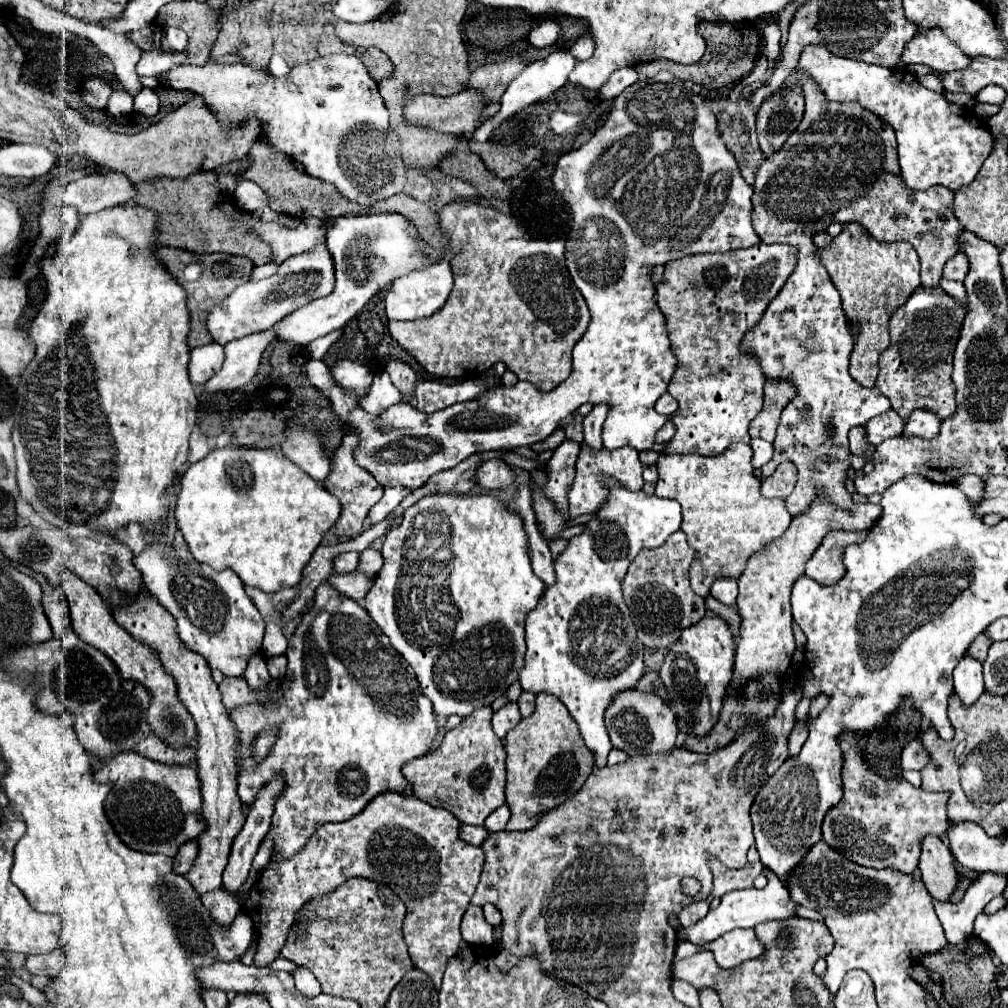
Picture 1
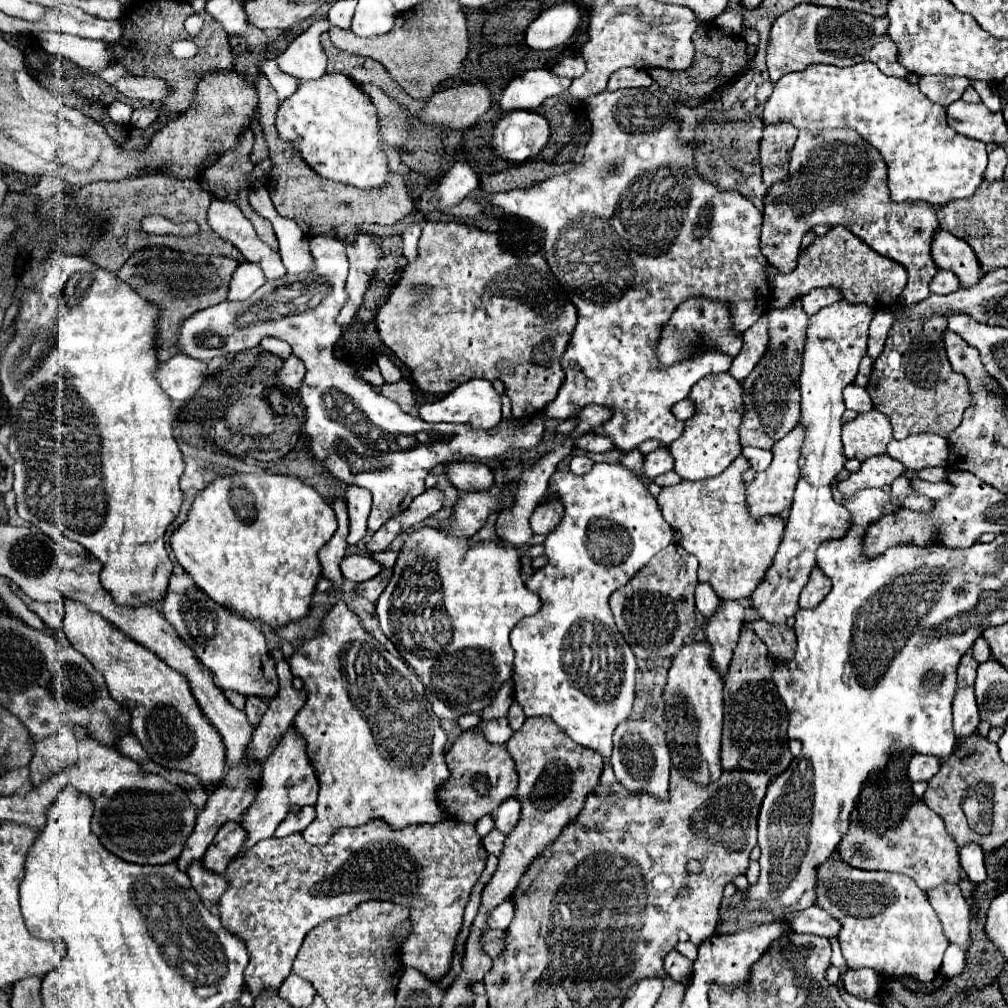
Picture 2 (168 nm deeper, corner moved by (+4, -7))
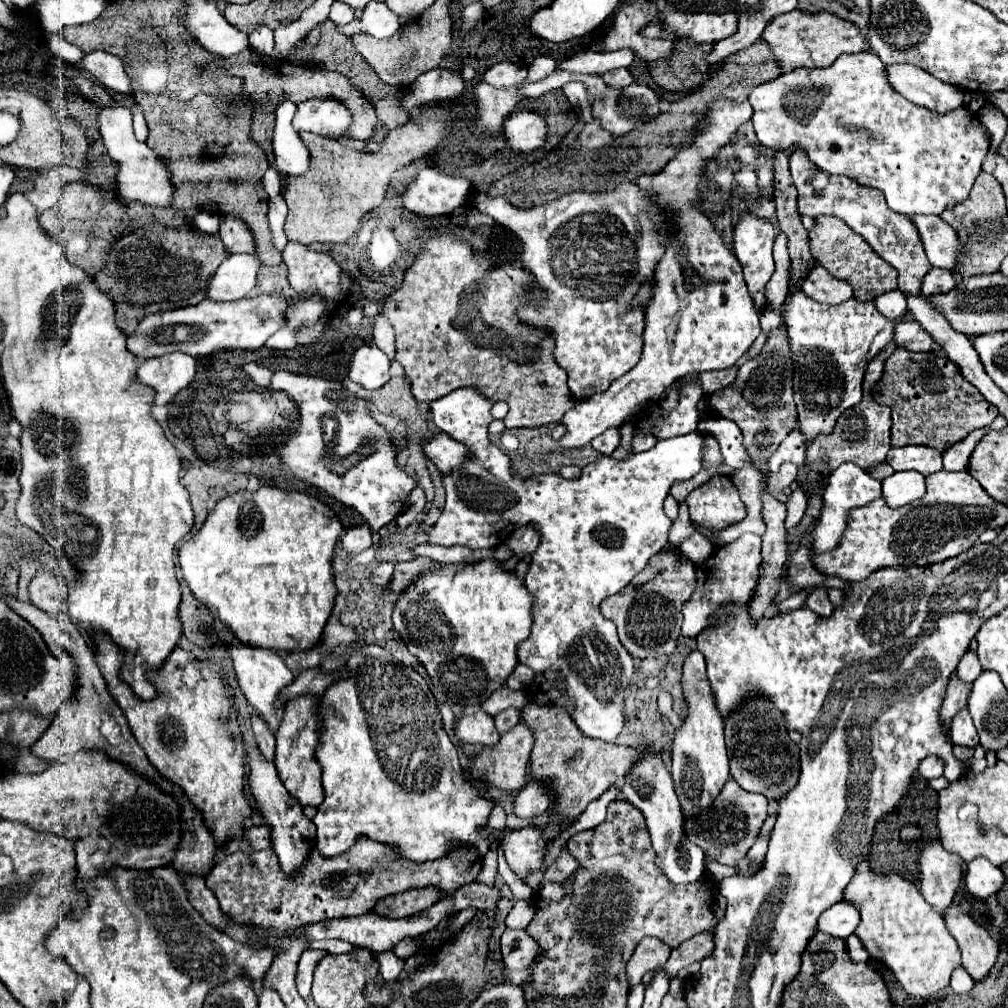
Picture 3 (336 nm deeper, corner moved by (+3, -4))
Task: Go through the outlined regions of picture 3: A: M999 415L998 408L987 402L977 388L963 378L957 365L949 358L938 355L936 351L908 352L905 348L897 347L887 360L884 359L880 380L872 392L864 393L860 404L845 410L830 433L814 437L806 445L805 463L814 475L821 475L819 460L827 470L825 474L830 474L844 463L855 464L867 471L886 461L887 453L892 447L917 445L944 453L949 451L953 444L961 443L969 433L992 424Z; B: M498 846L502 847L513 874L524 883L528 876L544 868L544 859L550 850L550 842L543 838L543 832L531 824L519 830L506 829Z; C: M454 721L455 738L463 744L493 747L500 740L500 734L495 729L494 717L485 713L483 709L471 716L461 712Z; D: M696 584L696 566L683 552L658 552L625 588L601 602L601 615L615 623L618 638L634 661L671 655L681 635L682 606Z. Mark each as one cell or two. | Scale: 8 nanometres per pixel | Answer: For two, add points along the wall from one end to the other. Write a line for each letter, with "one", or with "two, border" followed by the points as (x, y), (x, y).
A: two, border (870, 393), (880, 405), (886, 405), (891, 411), (889, 429), (891, 447)
B: one
C: one
D: one

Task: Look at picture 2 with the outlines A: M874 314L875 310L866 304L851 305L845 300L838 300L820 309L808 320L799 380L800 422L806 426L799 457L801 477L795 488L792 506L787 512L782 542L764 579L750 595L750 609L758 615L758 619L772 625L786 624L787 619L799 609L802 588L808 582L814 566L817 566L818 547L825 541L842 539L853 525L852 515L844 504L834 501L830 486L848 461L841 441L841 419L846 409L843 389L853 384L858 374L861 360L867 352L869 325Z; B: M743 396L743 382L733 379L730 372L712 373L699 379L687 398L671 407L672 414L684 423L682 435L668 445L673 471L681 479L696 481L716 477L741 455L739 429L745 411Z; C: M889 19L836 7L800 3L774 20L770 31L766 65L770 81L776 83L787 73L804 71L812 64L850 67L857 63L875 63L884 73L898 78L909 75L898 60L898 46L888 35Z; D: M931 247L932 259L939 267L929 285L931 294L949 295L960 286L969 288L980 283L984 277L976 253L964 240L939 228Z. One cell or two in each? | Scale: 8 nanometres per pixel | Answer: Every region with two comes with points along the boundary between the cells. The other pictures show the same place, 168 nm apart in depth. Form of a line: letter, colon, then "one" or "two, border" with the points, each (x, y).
A: one
B: two, border (687, 397), (692, 404), (693, 411), (683, 422)
C: one
D: two, border (939, 268), (951, 270), (961, 285)

